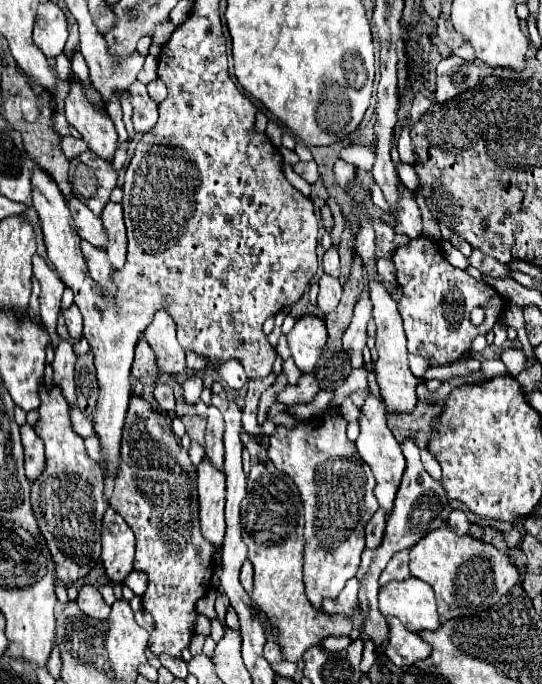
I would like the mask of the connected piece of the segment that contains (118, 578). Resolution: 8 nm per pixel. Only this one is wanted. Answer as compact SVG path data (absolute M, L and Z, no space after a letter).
M107 507L101 527L101 563L105 575L113 583L123 583L123 579L133 569L133 549L135 549L133 531L119 513Z

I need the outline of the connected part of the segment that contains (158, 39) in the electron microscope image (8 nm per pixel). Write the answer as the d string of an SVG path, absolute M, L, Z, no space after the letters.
M165 21L165 25L157 25L157 29L153 29L153 43L165 45L173 31L175 31L175 25L171 21Z

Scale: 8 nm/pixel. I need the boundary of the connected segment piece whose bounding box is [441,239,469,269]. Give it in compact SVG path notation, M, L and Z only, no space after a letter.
M441 239L443 243L441 243L441 251L443 251L443 257L447 257L447 261L451 263L451 265L455 265L455 267L461 267L461 269L465 269L469 263L467 263L467 257L459 251L459 249L455 249L447 239Z

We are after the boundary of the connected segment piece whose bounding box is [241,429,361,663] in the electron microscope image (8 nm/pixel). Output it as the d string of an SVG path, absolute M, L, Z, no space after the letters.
M241 429L241 441L243 447L251 455L251 473L247 477L247 495L241 503L241 529L243 529L243 541L249 547L249 561L253 563L255 569L255 585L251 591L251 601L253 607L267 617L269 627L277 629L277 643L281 647L281 653L287 661L297 663L303 657L303 651L317 645L321 647L321 637L327 635L341 635L341 633L351 633L353 627L361 627L361 613L359 609L355 611L353 621L345 619L341 615L327 615L317 611L305 597L305 585L303 585L303 503L297 493L297 487L291 477L285 477L285 473L277 471L275 465L269 461L267 451L253 441L243 429Z

